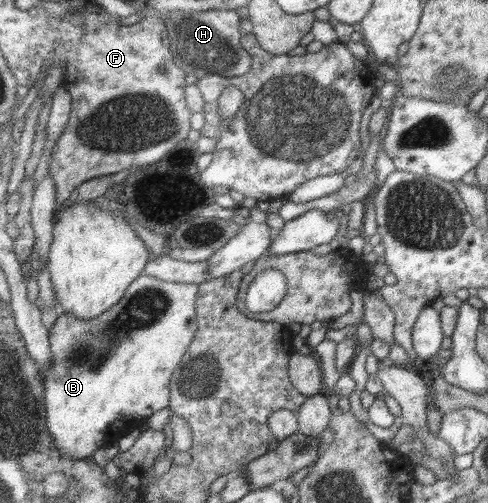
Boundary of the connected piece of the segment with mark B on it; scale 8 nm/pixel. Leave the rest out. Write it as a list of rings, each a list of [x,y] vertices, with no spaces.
[[[145,274],[138,275],[128,286],[126,292],[116,305],[110,306],[106,312],[102,312],[100,316],[90,319],[76,318],[74,314],[66,314],[63,312],[49,326],[48,348],[49,348],[49,365],[45,369],[40,369],[41,385],[43,386],[43,409],[45,412],[45,428],[49,436],[54,441],[56,450],[60,452],[60,456],[71,458],[72,460],[91,459],[95,450],[104,445],[114,447],[115,441],[130,430],[133,426],[148,419],[156,410],[160,410],[167,406],[169,401],[169,382],[170,375],[174,372],[174,368],[178,368],[182,360],[182,354],[188,350],[188,345],[192,342],[194,333],[197,329],[196,312],[194,302],[197,298],[196,283],[179,283],[160,280],[153,276]]]

